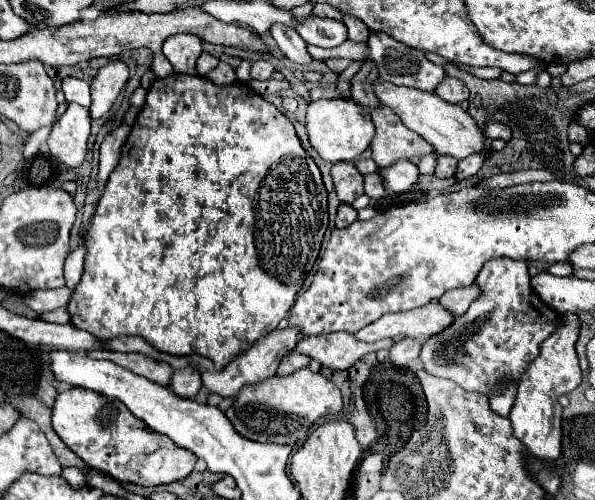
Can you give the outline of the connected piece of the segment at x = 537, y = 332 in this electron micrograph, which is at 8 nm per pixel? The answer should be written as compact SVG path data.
M489 260L475 278L475 284L481 290L479 298L451 326L427 338L419 358L425 372L449 378L467 392L493 396L501 380L521 380L531 360L539 356L541 342L561 326L561 318L534 295L523 260Z

